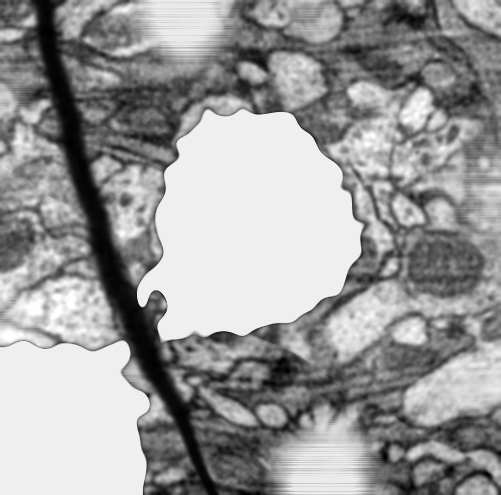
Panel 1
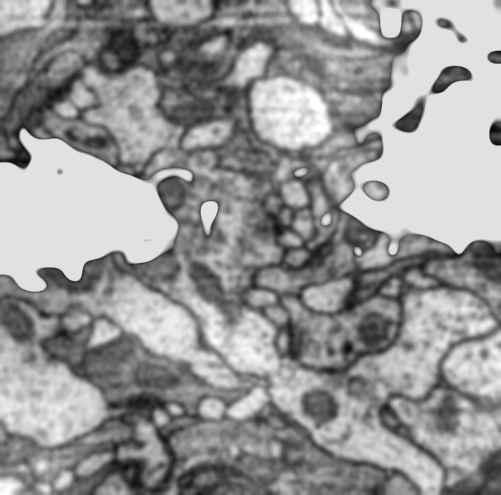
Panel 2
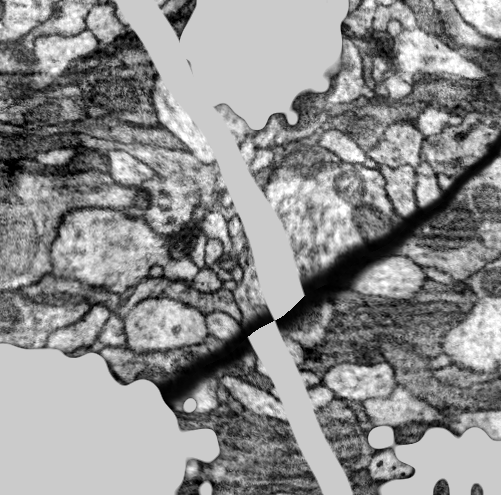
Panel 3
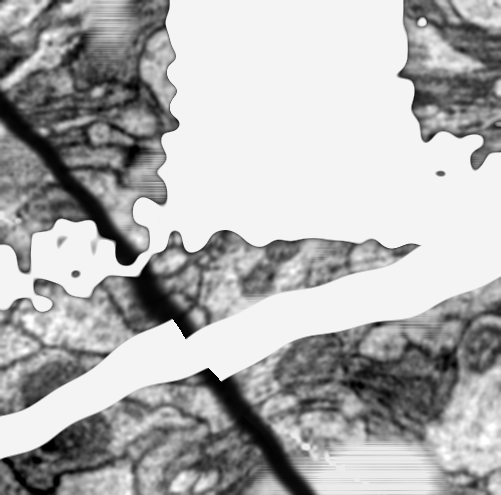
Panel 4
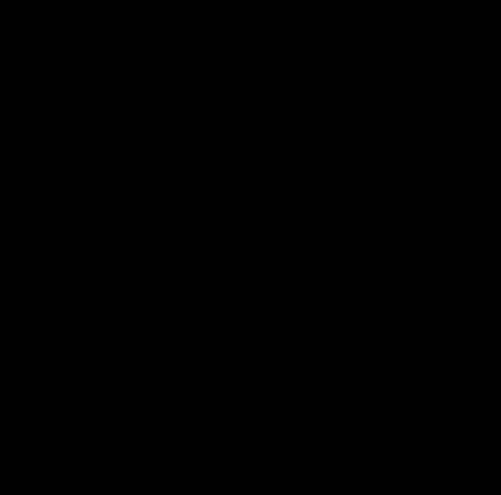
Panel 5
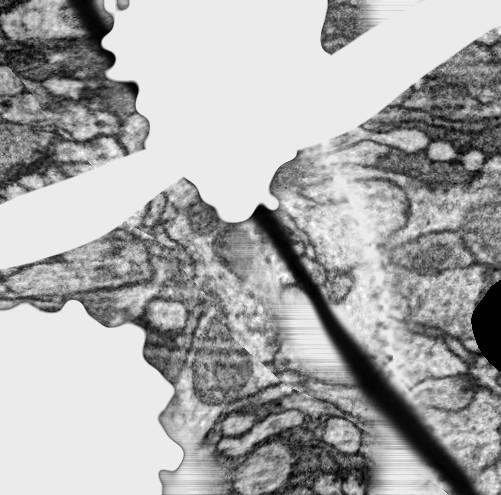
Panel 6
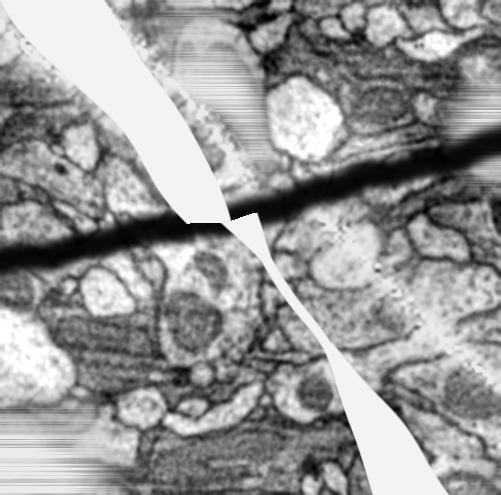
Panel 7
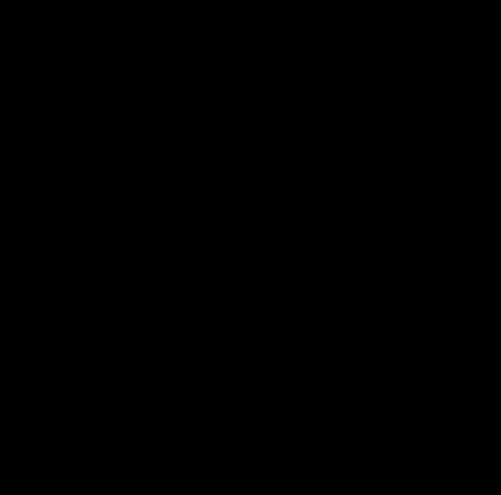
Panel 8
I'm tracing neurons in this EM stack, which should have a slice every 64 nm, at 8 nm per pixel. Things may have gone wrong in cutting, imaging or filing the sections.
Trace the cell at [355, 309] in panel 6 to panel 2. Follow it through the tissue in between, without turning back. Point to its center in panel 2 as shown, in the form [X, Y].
[330, 296]

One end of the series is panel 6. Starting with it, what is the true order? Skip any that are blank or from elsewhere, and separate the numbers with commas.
6, 4, 3, 7, 1, 2

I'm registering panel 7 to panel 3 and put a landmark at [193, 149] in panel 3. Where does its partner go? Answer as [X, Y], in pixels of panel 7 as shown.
[330, 149]

